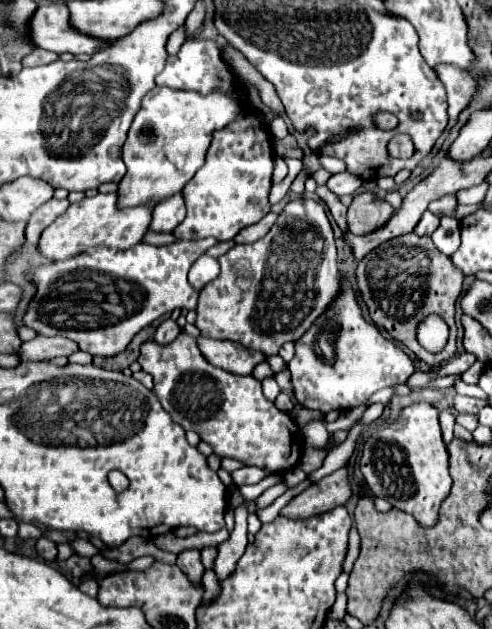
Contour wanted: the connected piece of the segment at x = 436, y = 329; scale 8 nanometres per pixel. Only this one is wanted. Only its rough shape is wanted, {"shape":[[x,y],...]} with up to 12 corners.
{"shape":[[438,315],[418,327],[418,341],[428,351],[442,351],[448,327]]}

